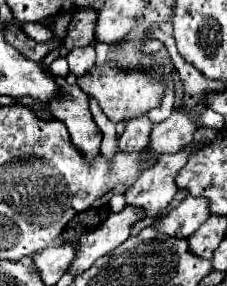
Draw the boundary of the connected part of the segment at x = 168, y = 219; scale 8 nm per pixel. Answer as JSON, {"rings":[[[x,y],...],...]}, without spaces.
{"rings":[[[185,197],[179,207],[155,219],[153,227],[159,229],[159,233],[173,235],[175,239],[187,239],[193,231],[203,225],[203,221],[207,221],[207,205],[209,203],[203,197]]]}

